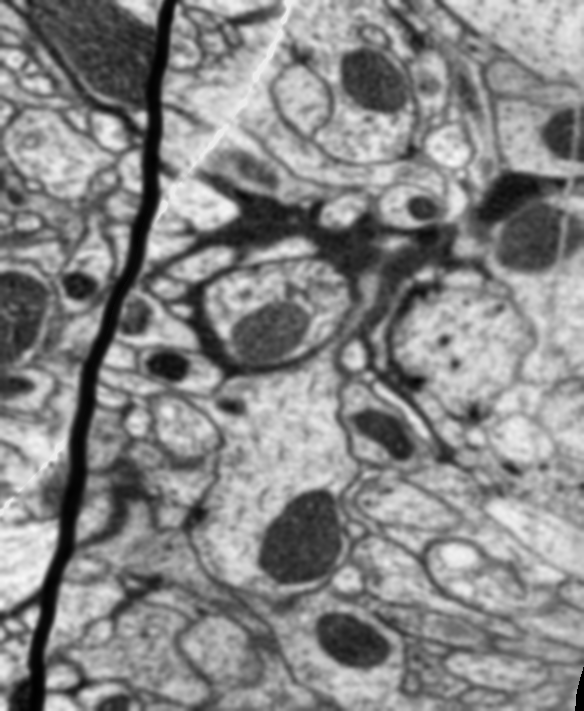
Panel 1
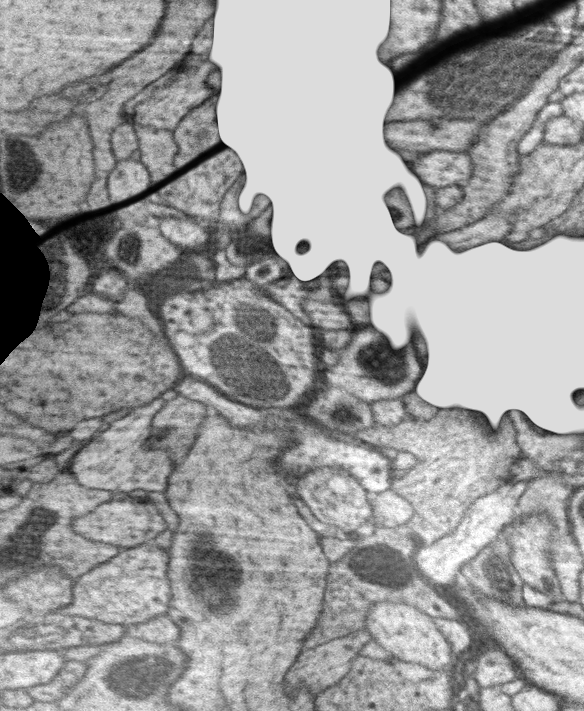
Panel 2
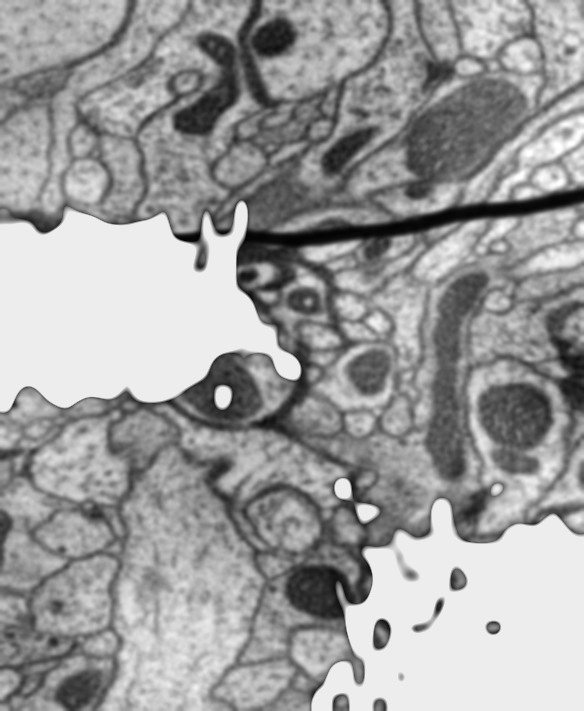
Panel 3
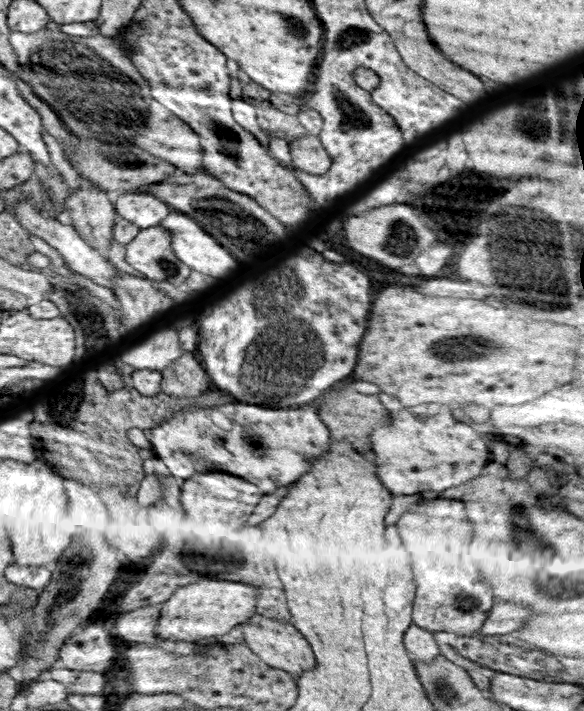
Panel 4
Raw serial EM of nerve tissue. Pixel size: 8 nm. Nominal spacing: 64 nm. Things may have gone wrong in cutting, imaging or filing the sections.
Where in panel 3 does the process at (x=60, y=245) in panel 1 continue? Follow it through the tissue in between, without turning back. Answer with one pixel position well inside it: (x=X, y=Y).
(x=523, y=334)

